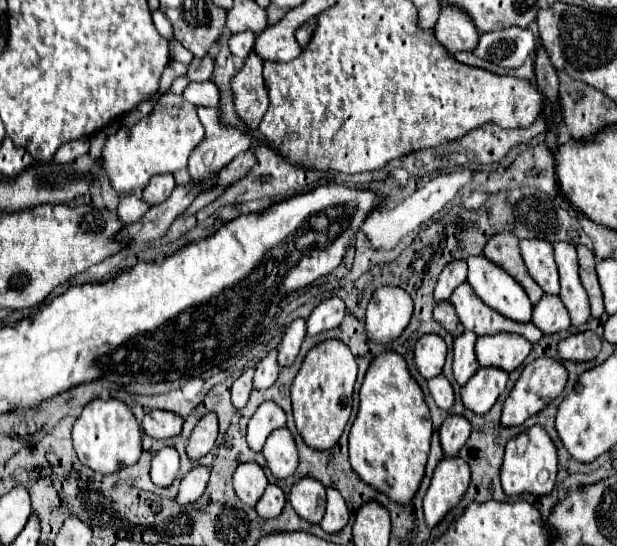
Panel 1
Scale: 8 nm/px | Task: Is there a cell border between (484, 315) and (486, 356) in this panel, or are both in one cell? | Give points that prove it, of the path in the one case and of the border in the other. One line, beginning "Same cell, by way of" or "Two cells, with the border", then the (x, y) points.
Two cells, with the border (478, 336), (498, 334), (498, 332), (511, 332), (524, 336), (533, 345)

